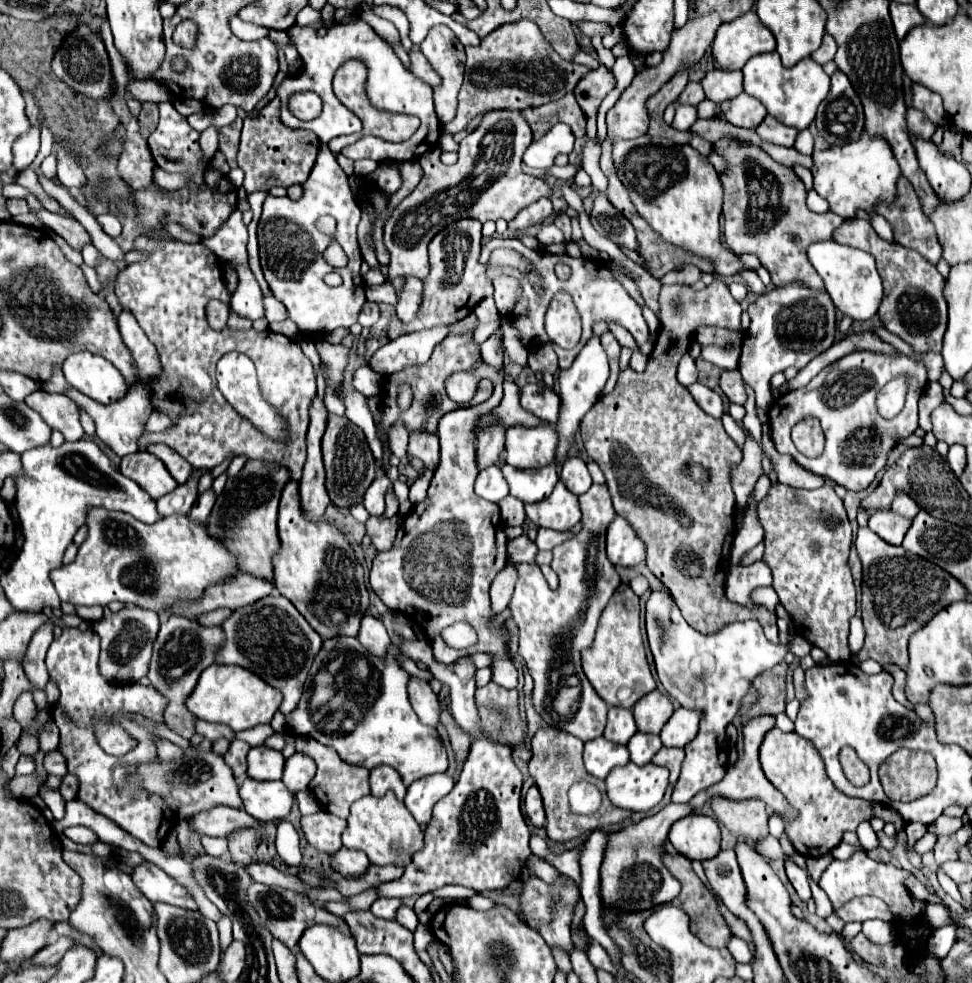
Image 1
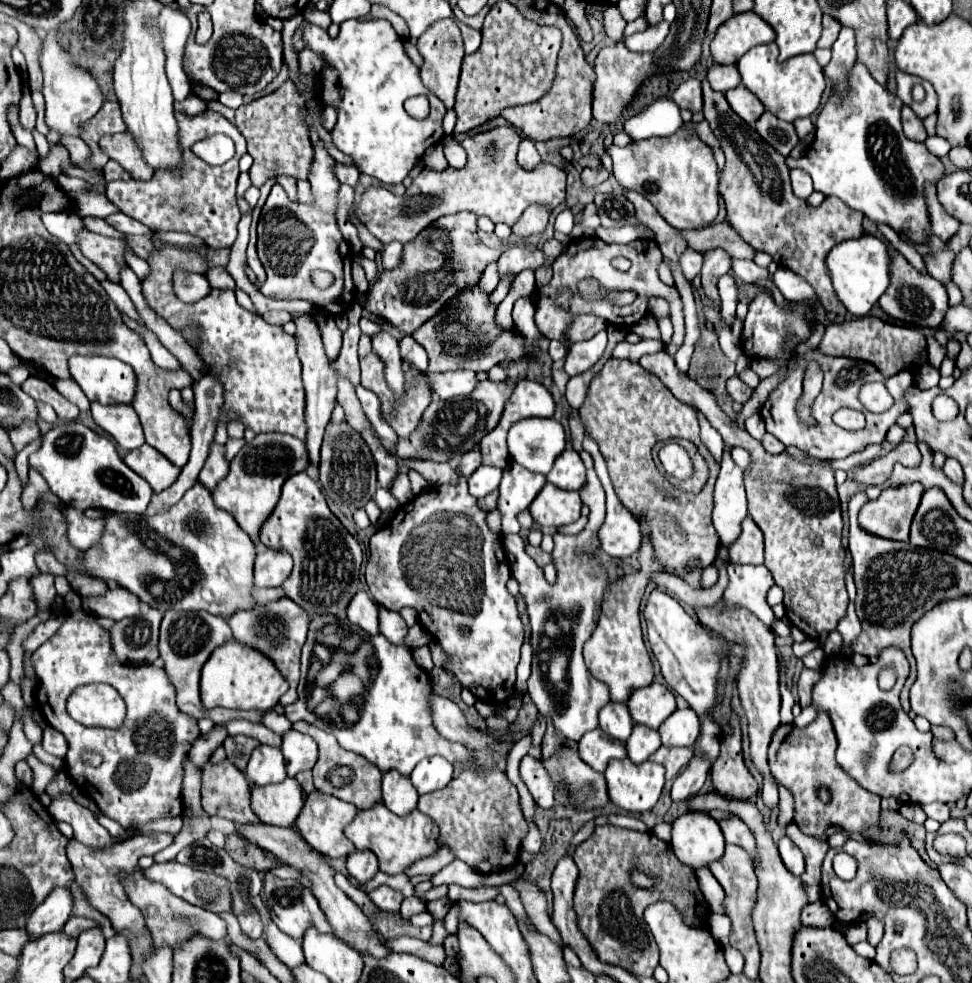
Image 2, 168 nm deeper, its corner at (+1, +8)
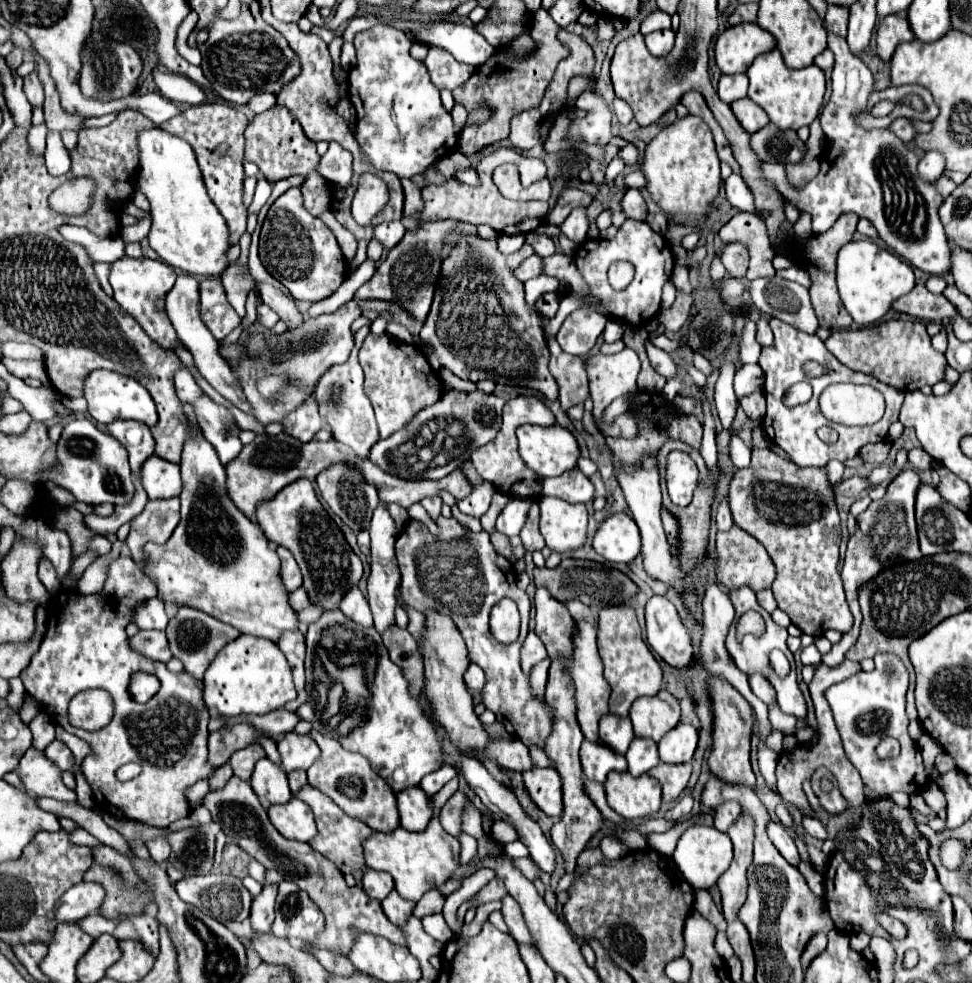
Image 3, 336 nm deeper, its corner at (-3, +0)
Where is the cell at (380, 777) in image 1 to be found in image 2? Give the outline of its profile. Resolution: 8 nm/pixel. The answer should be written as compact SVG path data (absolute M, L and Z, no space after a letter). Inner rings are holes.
M388 772L382 776L382 802L394 814L404 816L416 808L418 792L412 786L410 778L396 772Z

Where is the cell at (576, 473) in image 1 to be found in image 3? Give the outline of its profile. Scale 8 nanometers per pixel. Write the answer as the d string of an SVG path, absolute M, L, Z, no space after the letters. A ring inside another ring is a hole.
M572 468L556 478L546 478L542 484L542 494L556 496L570 504L578 504L592 500L594 486L578 468Z

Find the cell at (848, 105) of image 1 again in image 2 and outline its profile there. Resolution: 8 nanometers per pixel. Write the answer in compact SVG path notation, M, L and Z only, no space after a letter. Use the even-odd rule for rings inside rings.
M842 26L838 40L832 46L832 60L824 68L824 74L830 78L830 82L836 90L840 90L840 86L844 86L844 74L848 72L848 66L852 66L852 58L856 58L854 28Z

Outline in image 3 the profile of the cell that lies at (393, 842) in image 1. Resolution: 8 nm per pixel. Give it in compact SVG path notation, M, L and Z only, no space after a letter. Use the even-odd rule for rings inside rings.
M454 777L448 782L431 801L433 803L433 817L426 830L422 832L406 832L402 826L392 830L392 834L384 832L372 832L368 840L364 840L364 856L366 866L374 870L384 870L394 878L394 888L398 894L406 900L420 900L422 894L428 890L440 886L444 880L450 878L450 874L460 866L458 854L460 854L460 842L452 838L439 820L439 813L446 801L458 790L459 779Z

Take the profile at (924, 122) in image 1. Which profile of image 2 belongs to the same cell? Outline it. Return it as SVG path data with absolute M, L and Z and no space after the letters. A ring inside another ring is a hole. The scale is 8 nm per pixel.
M902 106L902 126L904 126L906 138L910 138L914 142L926 140L926 130L922 126L922 120L908 106Z

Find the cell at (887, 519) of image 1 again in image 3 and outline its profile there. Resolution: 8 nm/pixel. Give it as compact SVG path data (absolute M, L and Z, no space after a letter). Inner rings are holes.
M904 470L900 472L894 482L888 486L886 496L880 502L872 502L866 512L858 516L858 530L854 536L850 536L844 566L842 566L842 582L846 590L846 598L854 616L854 626L850 632L842 636L838 644L832 646L832 650L822 656L822 662L828 666L840 666L844 662L846 652L856 644L856 638L860 634L860 624L862 624L862 614L858 606L858 596L856 590L874 578L880 570L886 566L892 566L894 562L900 560L916 560L920 558L920 548L918 548L918 536L916 536L916 520L914 520L914 504L916 504L916 490L920 488L920 478L914 470Z

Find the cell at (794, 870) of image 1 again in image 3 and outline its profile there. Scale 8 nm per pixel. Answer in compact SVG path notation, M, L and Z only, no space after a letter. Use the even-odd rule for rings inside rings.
M770 822L768 824L768 836L772 840L772 844L778 848L778 852L792 864L798 866L800 864L800 854L796 850L796 844L790 836L790 832L780 824L780 822Z

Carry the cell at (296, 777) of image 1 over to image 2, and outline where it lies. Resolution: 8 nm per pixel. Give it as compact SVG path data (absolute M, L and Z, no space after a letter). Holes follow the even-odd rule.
M288 730L282 734L282 754L286 760L286 772L294 778L294 774L302 770L312 770L318 758L318 746L308 734L300 734L296 730Z

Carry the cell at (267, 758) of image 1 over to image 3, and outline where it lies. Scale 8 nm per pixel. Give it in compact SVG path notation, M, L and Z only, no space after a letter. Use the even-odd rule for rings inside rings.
M268 758L256 762L254 774L250 778L250 786L254 788L256 796L268 804L284 804L292 798L286 772Z

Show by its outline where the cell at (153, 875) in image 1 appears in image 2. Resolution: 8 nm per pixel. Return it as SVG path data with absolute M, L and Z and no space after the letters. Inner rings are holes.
M164 862L148 868L146 878L164 884L172 894L184 898L194 906L212 910L216 914L232 912L232 894L228 880L218 874L194 870L178 862Z

